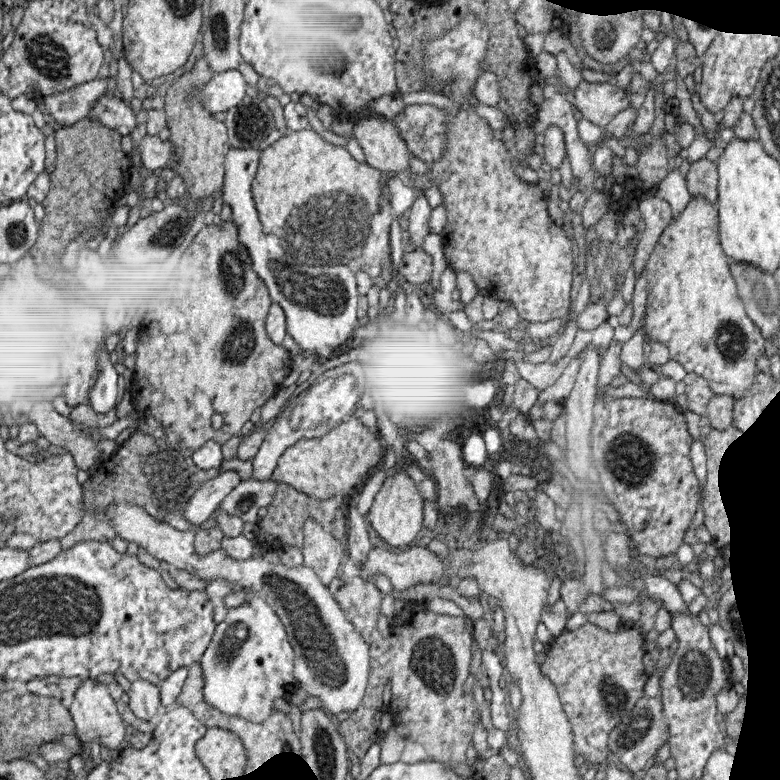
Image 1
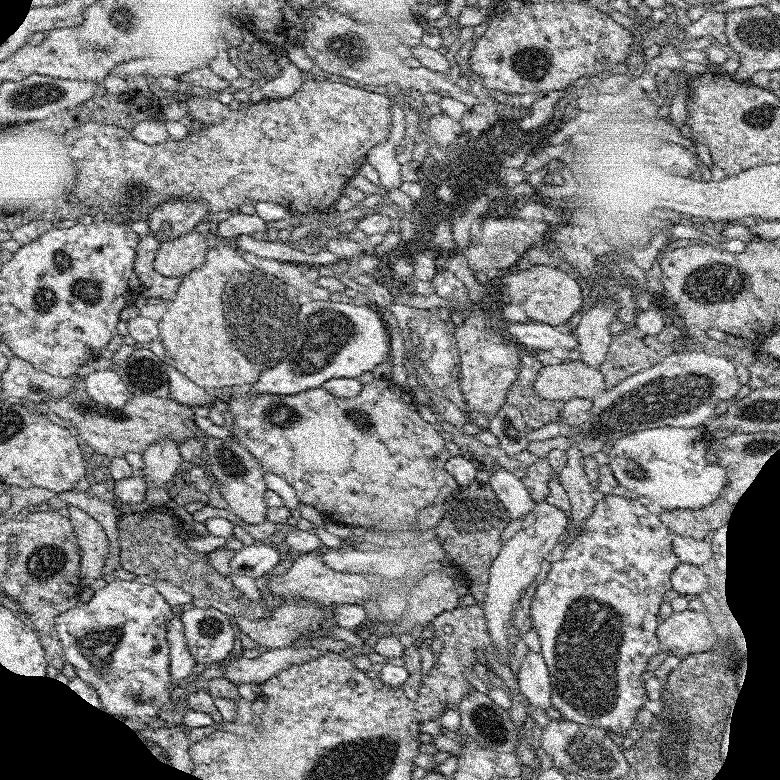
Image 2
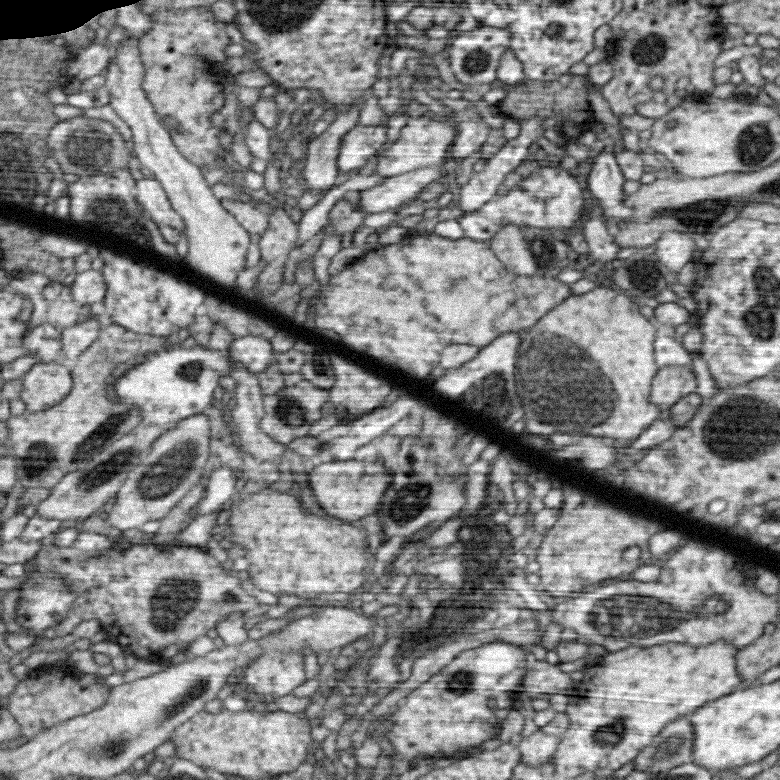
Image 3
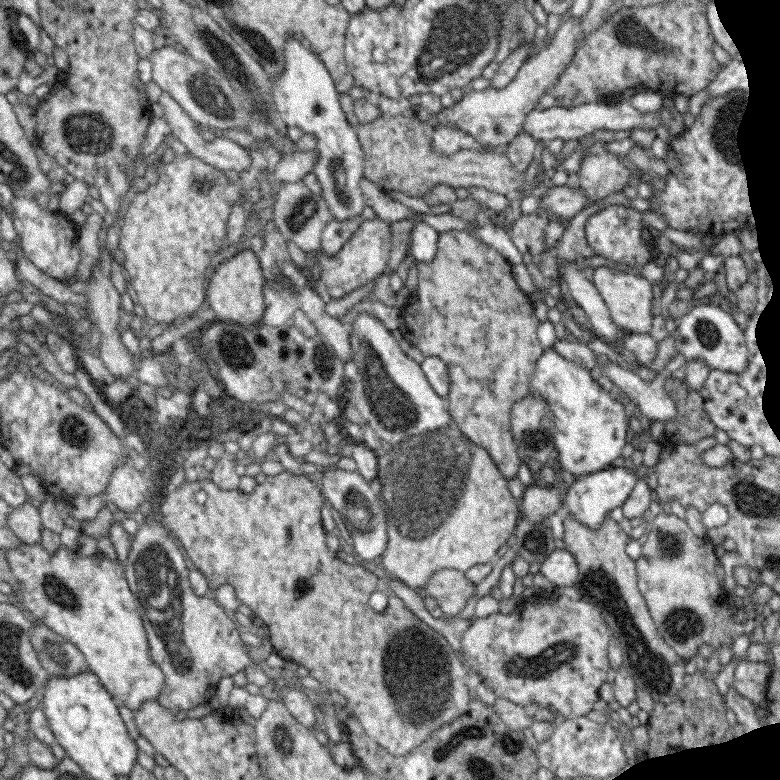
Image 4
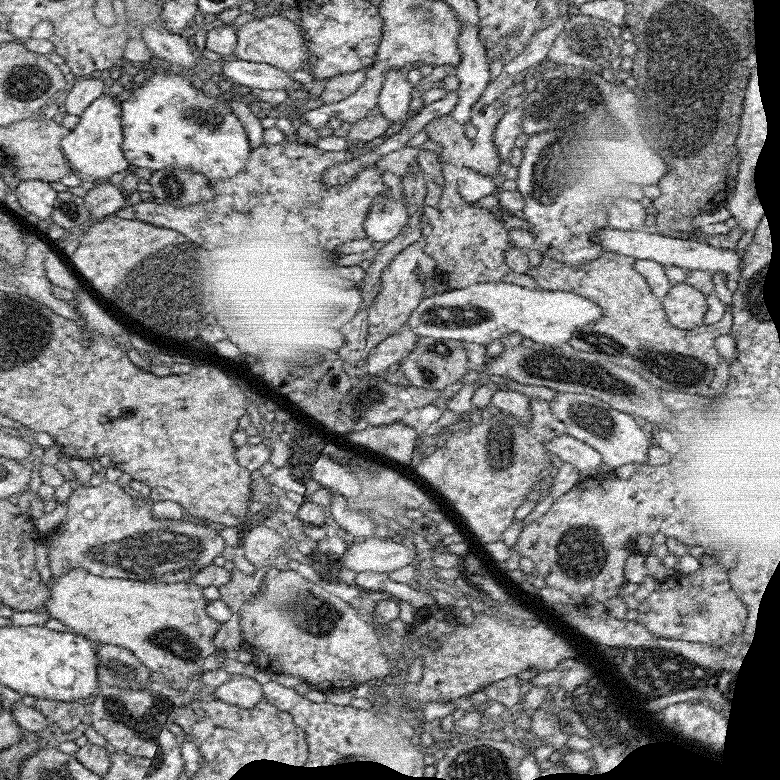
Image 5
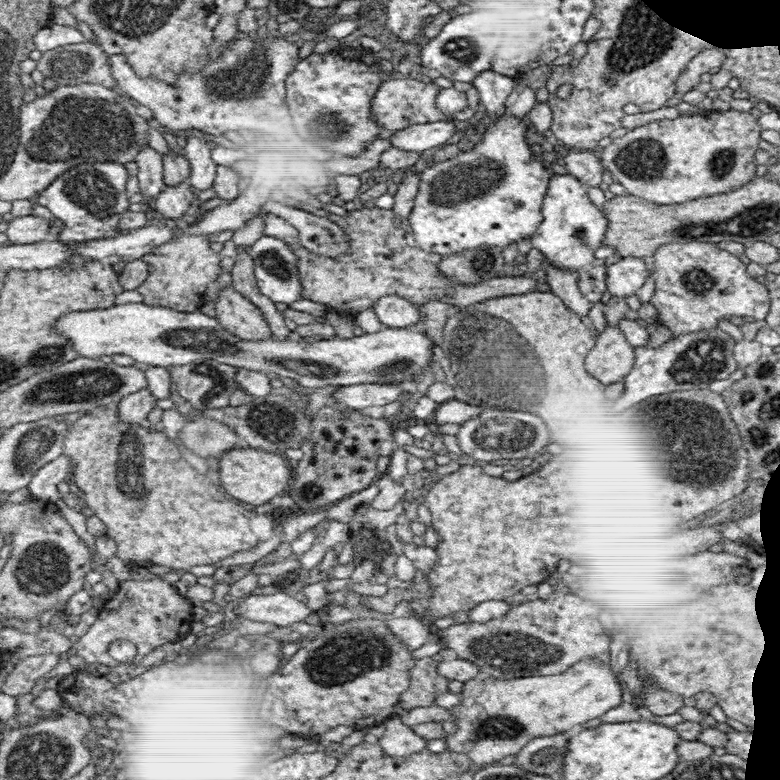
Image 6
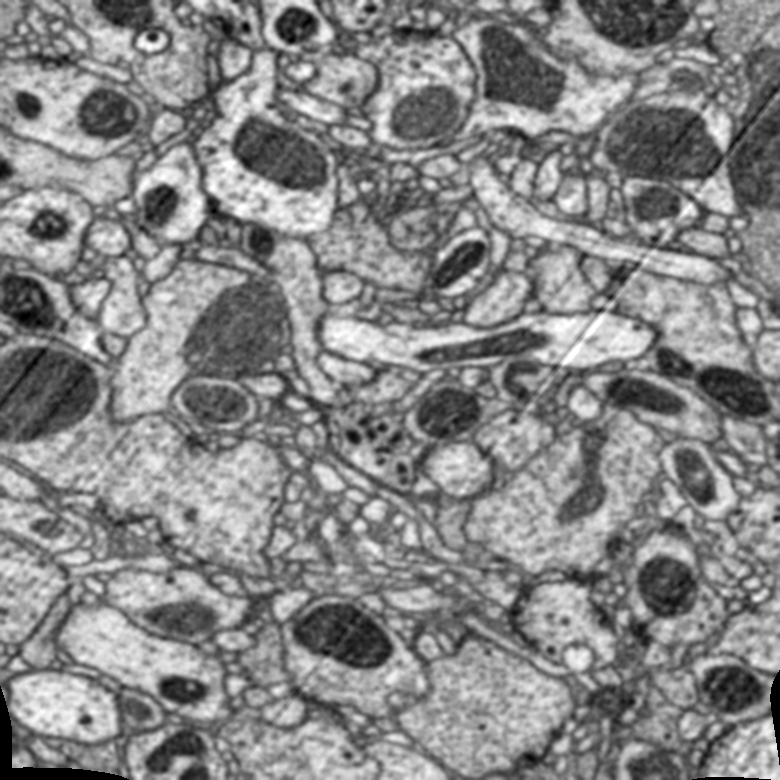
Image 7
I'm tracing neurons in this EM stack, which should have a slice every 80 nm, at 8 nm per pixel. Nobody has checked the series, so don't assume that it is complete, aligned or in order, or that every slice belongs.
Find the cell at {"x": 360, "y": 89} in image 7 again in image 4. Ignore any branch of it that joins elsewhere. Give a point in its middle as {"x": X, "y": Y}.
{"x": 628, "y": 296}

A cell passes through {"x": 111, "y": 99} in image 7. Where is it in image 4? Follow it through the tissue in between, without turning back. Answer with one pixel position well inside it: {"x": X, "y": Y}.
{"x": 676, "y": 572}

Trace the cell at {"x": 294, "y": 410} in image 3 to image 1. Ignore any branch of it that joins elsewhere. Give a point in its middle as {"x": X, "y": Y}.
{"x": 320, "y": 552}

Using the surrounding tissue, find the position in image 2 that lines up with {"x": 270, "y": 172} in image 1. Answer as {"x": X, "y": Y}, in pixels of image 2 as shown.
{"x": 195, "y": 365}

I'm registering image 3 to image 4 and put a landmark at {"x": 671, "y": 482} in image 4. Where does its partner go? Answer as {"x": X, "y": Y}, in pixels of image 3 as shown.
{"x": 618, "y": 125}

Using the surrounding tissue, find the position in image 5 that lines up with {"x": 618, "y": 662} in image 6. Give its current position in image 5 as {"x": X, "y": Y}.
{"x": 43, "y": 559}

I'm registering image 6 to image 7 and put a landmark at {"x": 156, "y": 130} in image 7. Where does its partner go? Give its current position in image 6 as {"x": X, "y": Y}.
{"x": 596, "y": 170}

